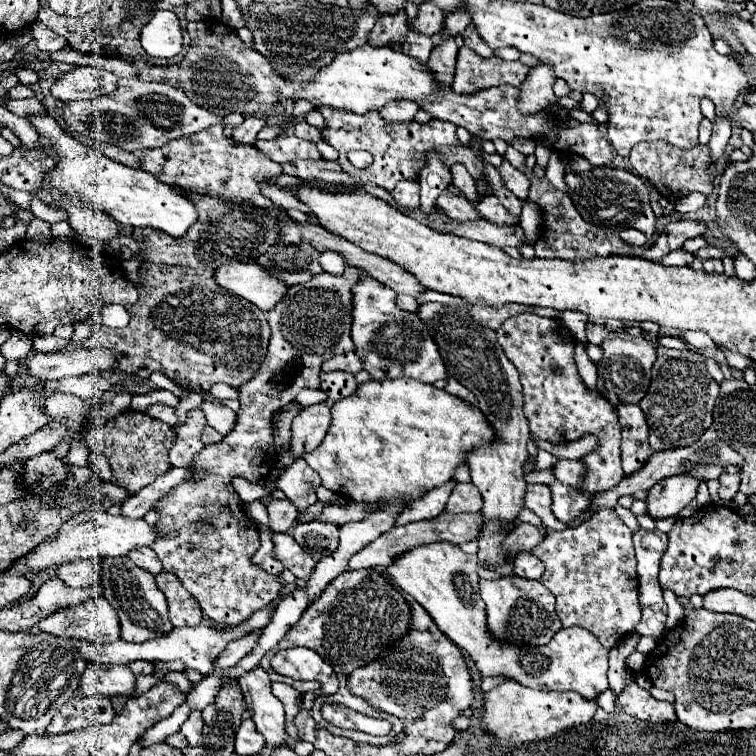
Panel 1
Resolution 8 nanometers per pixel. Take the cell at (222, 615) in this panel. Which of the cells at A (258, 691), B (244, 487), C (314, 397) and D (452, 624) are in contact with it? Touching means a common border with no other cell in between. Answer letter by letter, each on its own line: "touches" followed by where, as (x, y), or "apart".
A: apart
B: touches (245, 479)
C: touches (305, 388)
D: apart

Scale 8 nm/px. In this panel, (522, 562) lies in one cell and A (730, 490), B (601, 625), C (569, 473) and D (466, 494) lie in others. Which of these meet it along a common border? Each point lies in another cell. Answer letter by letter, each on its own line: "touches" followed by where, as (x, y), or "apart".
A: apart
B: touches (541, 562)
C: apart
D: apart

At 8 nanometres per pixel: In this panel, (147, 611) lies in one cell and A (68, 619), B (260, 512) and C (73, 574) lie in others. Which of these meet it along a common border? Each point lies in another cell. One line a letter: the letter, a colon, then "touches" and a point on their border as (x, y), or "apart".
A: touches (115, 612)
B: apart
C: touches (99, 569)

